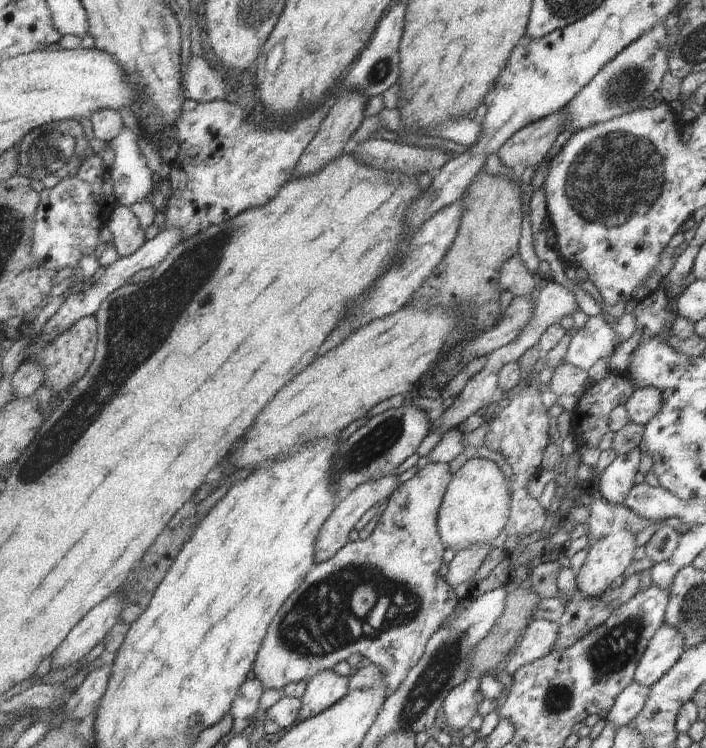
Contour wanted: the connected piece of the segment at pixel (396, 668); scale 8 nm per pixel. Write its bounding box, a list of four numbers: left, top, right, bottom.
[252,462,459,693]

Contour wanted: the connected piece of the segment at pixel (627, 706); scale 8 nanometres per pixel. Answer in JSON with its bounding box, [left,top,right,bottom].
[603,683,649,729]

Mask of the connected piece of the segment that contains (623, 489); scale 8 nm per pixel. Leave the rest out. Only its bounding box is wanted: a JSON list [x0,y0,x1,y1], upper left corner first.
[598,448,640,505]

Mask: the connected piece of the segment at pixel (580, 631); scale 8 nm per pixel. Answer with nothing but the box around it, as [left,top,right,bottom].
[555,574,639,651]

